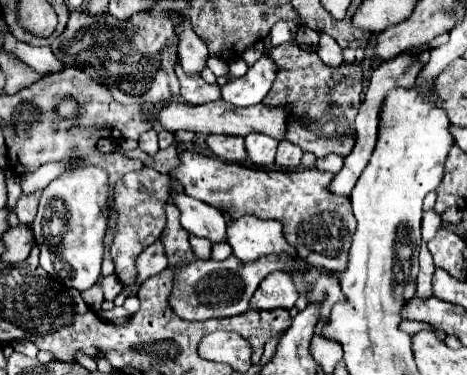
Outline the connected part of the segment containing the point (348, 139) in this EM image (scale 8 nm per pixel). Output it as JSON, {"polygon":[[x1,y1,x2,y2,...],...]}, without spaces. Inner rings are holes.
{"polygon":[[292,41,270,49,268,55,274,59,278,71,274,85,262,103,294,103,294,115,288,121,288,141,302,147,302,151,314,153,316,157,326,157,328,153,346,157,356,143,354,117,360,109,362,93,360,65,340,65,332,69,324,65,316,53,308,53]]}

